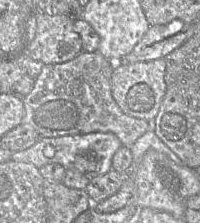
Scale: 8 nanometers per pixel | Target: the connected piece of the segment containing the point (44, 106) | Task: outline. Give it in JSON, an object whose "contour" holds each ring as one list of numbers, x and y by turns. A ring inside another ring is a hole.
{"contour":[[83,51,65,63,44,65,41,73,35,78,33,89,23,99,25,115,21,124,30,125,40,138,110,132,120,139,122,146,130,148,148,130,154,131,154,121,126,115,116,104,111,94,111,77,114,64,115,62,107,60,99,52]]}

